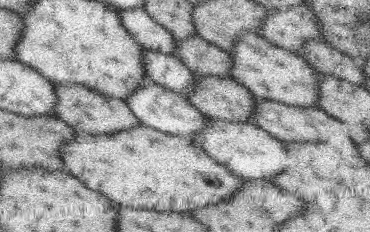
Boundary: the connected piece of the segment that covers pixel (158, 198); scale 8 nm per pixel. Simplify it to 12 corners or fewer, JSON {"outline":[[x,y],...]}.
{"outline":[[142,123],[79,133],[65,171],[118,206],[191,215],[243,188]]}

